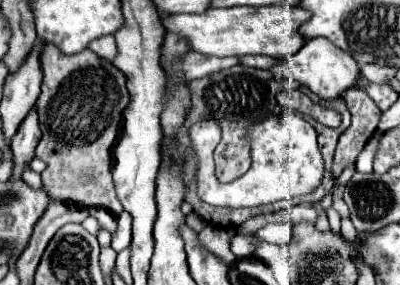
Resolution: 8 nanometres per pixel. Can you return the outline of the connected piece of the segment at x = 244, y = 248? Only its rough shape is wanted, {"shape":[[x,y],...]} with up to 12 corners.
{"shape":[[236,234],[230,248],[236,258],[250,256],[254,252],[256,238],[244,238]]}

